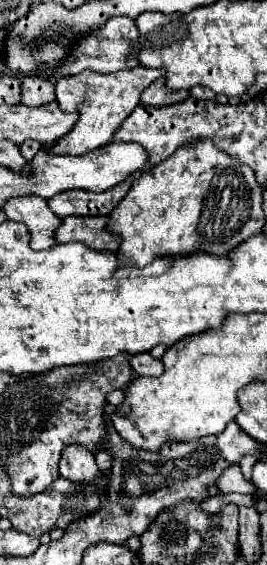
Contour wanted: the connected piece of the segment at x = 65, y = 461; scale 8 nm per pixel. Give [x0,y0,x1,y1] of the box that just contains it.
[60,445,98,481]

